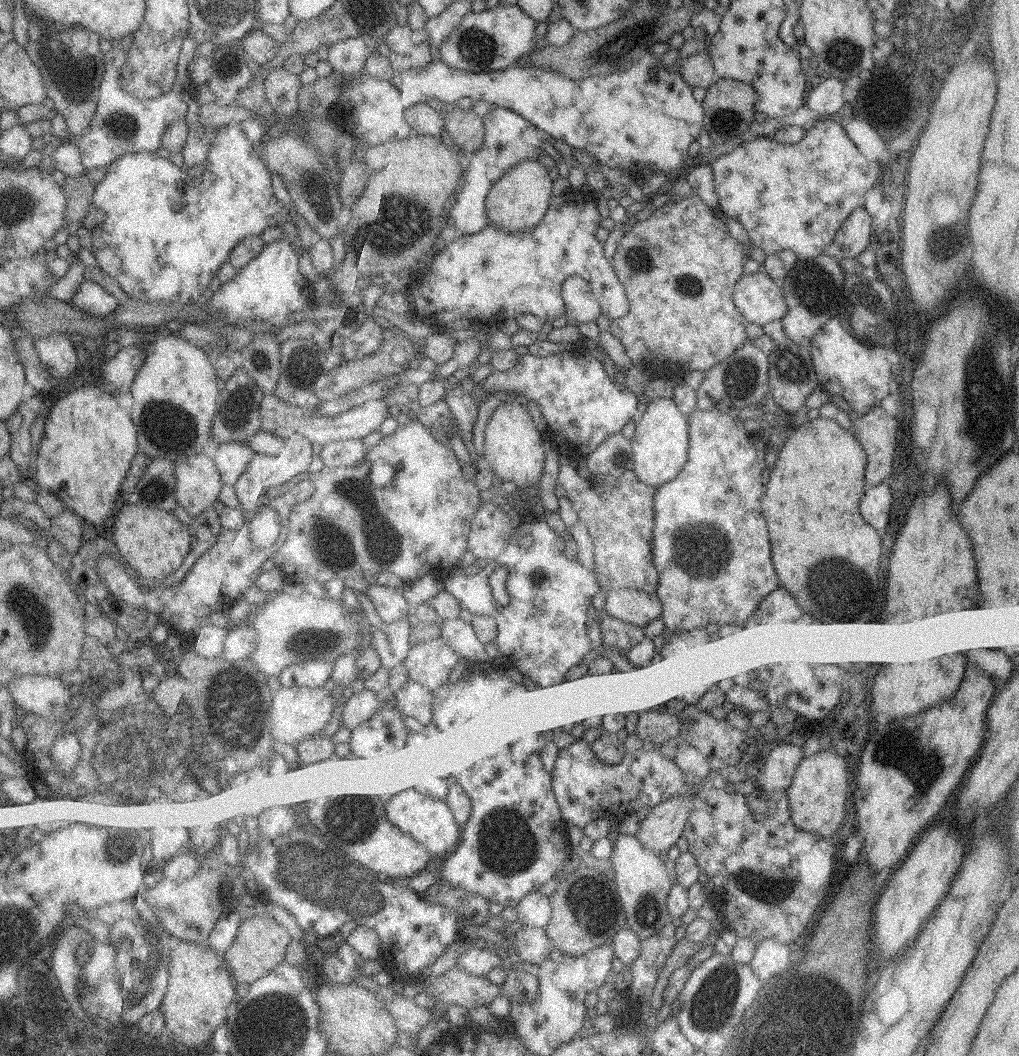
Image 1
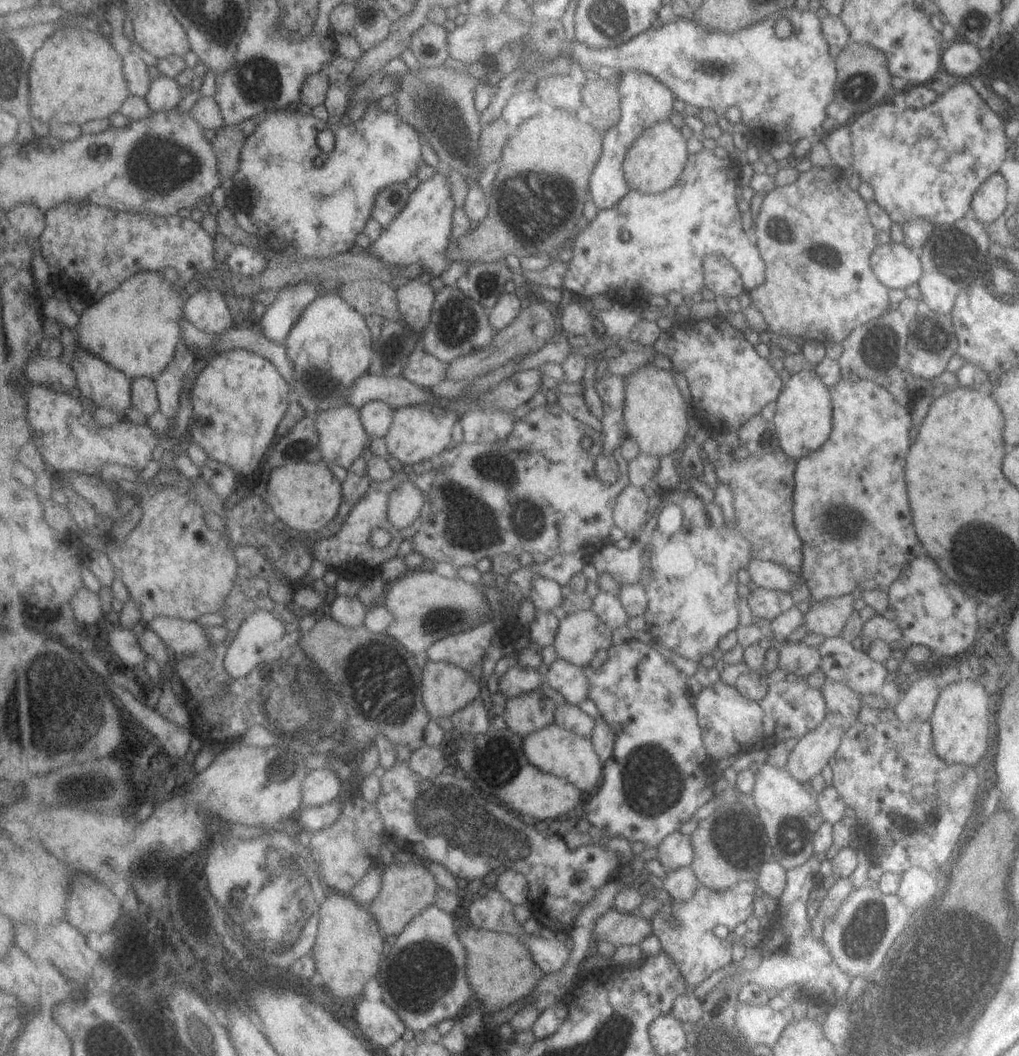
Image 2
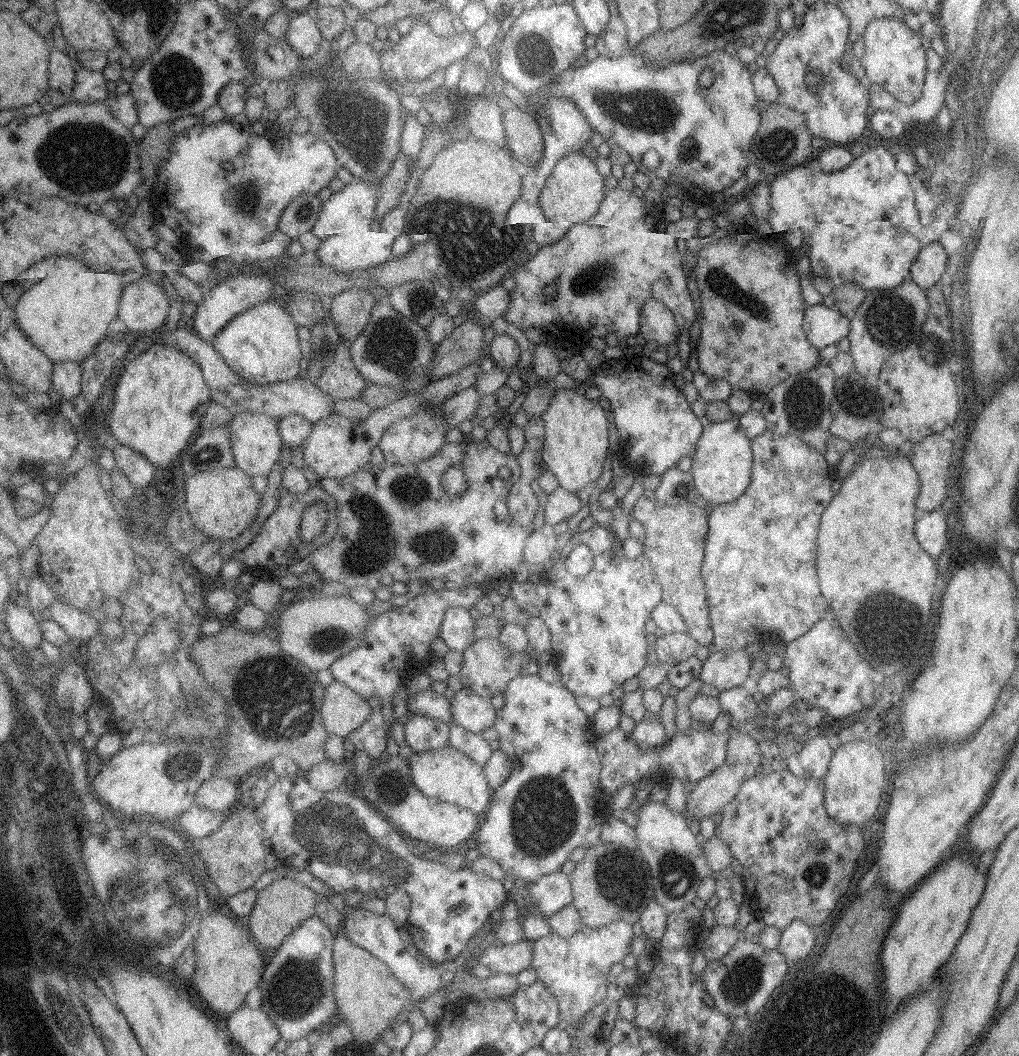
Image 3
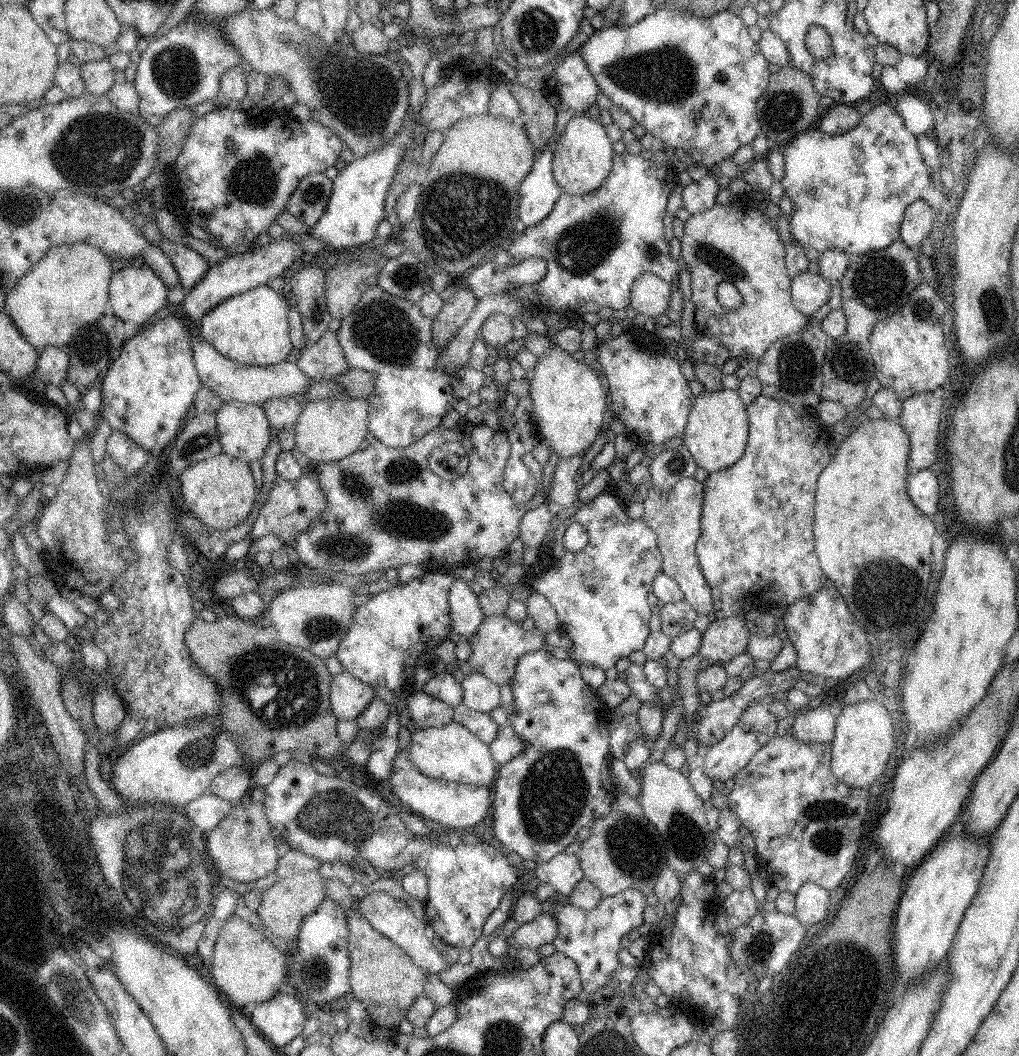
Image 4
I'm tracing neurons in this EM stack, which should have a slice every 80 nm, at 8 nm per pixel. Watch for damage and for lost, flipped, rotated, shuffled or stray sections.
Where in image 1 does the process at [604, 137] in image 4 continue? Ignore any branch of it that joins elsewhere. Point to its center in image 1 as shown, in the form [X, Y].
[519, 203]

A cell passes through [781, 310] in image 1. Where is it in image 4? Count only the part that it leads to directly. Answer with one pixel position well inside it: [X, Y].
[809, 291]

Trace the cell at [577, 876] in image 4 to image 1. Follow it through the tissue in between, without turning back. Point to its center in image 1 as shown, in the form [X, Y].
[535, 911]

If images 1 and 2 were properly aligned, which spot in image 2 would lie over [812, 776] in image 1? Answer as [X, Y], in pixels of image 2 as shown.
[956, 707]

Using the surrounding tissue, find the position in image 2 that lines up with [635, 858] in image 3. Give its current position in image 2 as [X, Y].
[747, 815]

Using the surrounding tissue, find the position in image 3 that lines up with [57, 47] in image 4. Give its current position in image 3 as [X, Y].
[53, 51]

